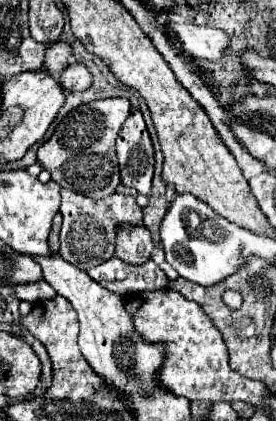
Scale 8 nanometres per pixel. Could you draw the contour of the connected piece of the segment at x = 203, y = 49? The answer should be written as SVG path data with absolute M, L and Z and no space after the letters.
M171 17L165 23L165 27L167 27L167 31L175 33L183 51L197 59L217 61L219 57L223 57L223 51L229 43L229 37L221 29L205 27L205 25L203 27L191 25L181 17Z

